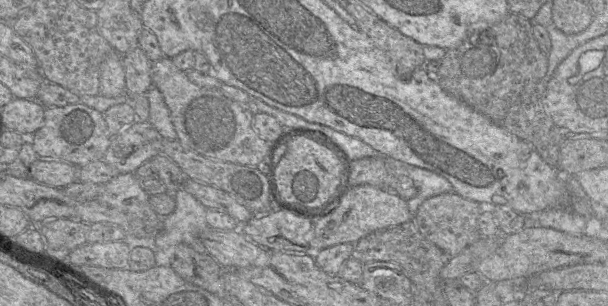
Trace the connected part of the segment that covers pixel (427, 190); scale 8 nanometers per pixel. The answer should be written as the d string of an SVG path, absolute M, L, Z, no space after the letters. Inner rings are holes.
M386 158L386 165L391 169L391 174L395 176L407 175L410 177L418 189L417 195L407 201L408 209L413 220L420 205L426 199L453 191L452 185L446 178L427 169L416 167L392 158Z

